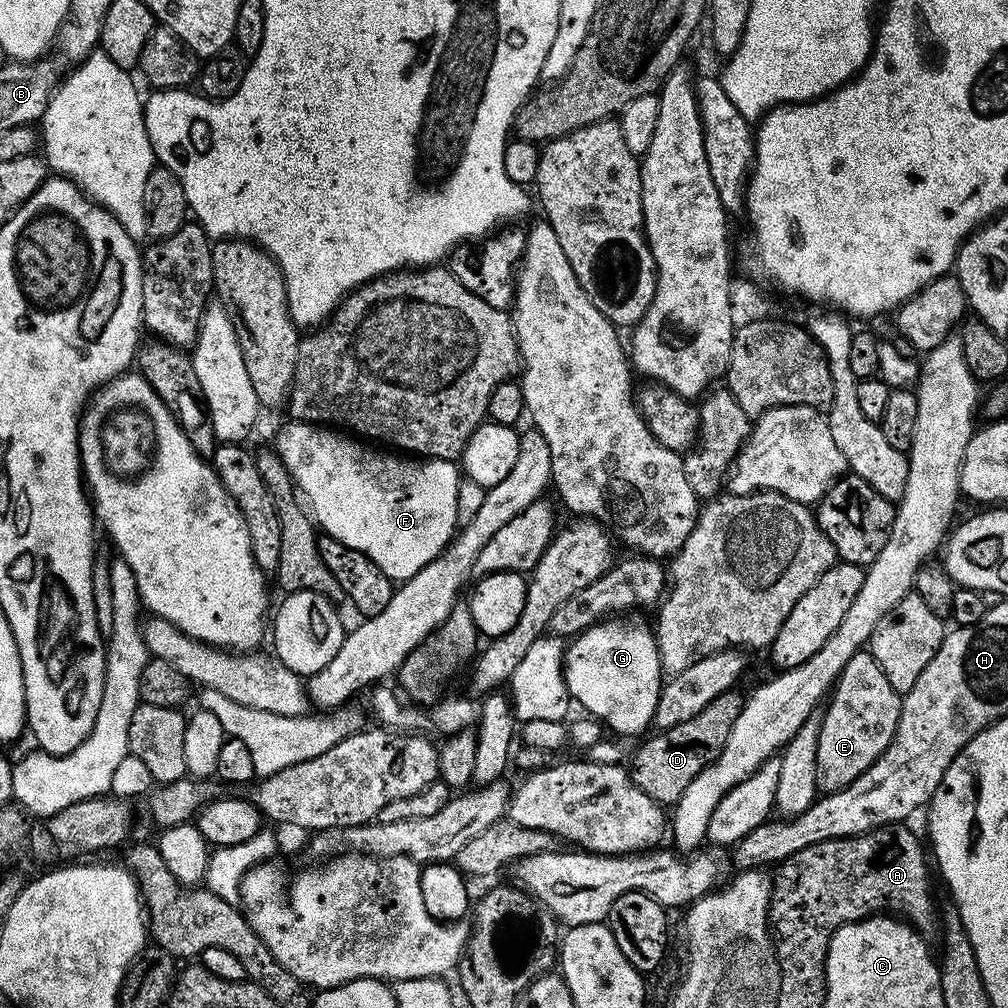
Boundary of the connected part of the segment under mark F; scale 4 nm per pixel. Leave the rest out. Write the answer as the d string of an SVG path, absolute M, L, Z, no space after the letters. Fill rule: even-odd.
M288 422L276 436L274 451L282 458L286 470L292 475L293 485L302 496L304 491L303 499L306 504L308 499L307 507L315 523L327 535L343 542L347 548L369 556L393 582L403 582L418 574L456 536L460 515L458 490L462 472L451 460L409 458L404 454L384 457L382 453L367 446L372 447L328 426Z

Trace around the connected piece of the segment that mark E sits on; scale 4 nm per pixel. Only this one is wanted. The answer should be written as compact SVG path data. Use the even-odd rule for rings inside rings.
M858 651L846 662L831 689L828 708L823 709L824 721L818 736L816 783L825 793L837 792L854 782L890 746L898 726L901 699L901 693L890 686L871 651Z

